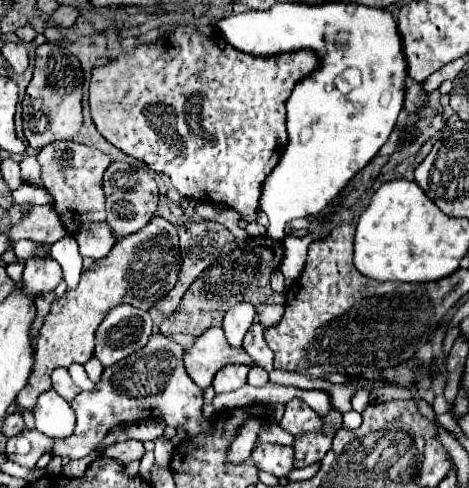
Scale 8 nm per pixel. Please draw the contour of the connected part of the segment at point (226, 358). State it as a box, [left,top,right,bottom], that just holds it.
[185,327,253,389]

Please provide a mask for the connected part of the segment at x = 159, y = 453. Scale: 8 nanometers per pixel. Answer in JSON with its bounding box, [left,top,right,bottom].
[155,439,173,469]

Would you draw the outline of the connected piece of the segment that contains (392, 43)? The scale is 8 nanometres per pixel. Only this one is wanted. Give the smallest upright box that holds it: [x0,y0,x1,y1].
[217,3,407,239]

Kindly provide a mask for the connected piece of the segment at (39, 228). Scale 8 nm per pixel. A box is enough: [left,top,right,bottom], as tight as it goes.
[7,205,67,245]

